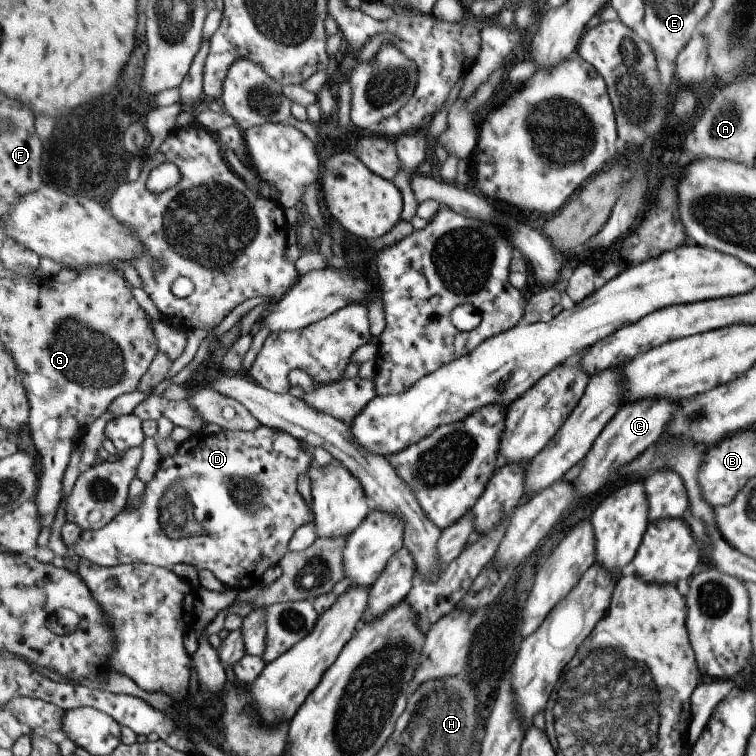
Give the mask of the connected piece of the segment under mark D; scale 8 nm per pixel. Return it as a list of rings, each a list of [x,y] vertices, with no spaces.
[[[264,425],[259,426],[253,432],[235,432],[235,430],[227,430],[221,428],[216,434],[197,433],[191,435],[188,441],[181,441],[177,454],[161,459],[161,463],[153,478],[146,484],[146,491],[142,498],[142,502],[137,509],[125,510],[119,516],[116,516],[107,526],[97,529],[96,531],[84,531],[82,538],[78,540],[76,545],[71,549],[79,556],[80,559],[86,558],[96,562],[104,567],[118,567],[119,565],[132,565],[139,563],[147,563],[158,567],[171,568],[179,562],[193,565],[197,570],[209,570],[223,584],[225,588],[234,589],[235,591],[248,590],[253,586],[261,587],[263,582],[263,574],[272,566],[278,566],[281,560],[289,552],[289,542],[293,538],[293,534],[297,532],[297,528],[301,528],[303,524],[315,522],[315,514],[313,510],[309,510],[305,498],[299,492],[299,478],[305,476],[315,465],[313,454],[310,446],[303,446],[303,442],[299,442],[295,436],[290,433],[279,431]]]

